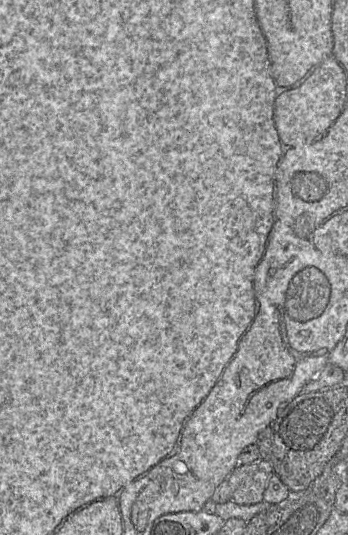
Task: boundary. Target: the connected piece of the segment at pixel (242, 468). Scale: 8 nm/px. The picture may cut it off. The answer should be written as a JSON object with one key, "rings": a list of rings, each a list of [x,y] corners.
{"rings":[[[269,458],[238,466],[228,476],[231,488],[231,501],[238,505],[251,505],[263,501],[264,491],[274,473]]]}

